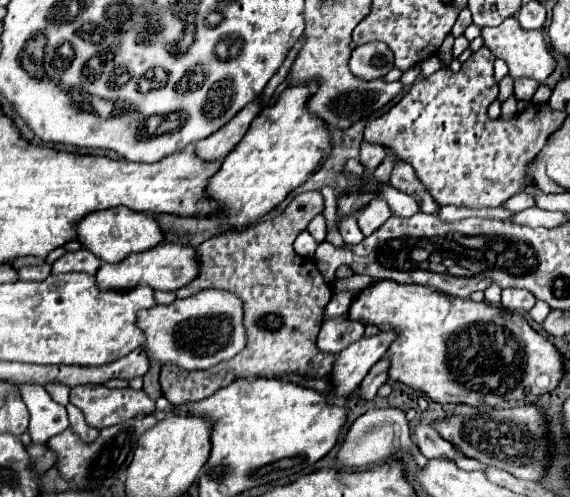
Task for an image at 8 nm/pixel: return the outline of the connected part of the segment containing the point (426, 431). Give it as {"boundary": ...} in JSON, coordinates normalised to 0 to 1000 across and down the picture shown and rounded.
{"boundary":[[[735,853],[732,865],[728,865],[728,893],[735,897],[739,913],[749,922],[749,926],[760,926],[760,922],[781,922],[781,926],[791,926],[802,934],[802,942],[809,946],[844,946],[851,950],[851,938],[837,926],[823,926],[809,913],[798,909],[798,901],[791,901],[788,889],[774,885],[767,877],[767,869],[760,869],[760,861],[753,853]]]}

